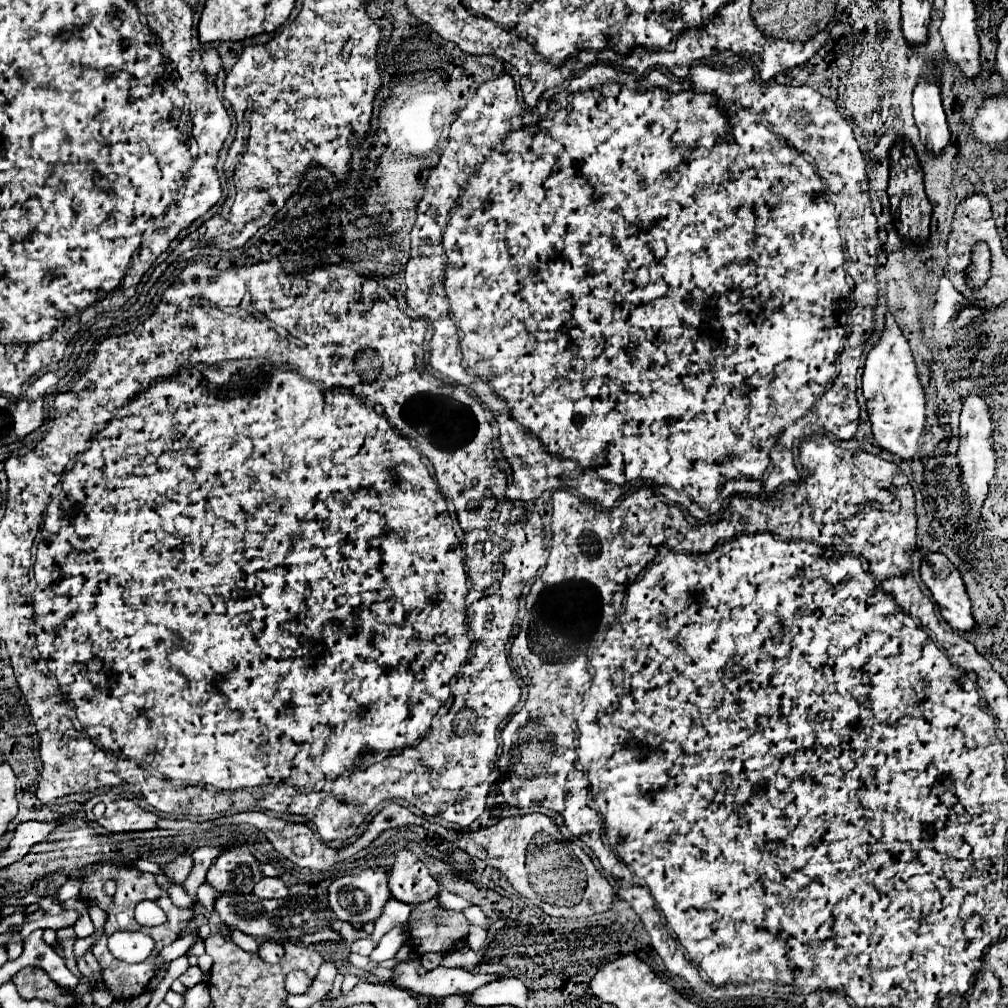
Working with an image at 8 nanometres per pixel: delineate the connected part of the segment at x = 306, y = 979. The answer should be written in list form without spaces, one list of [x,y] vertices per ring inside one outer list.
[[[294,970],[286,976],[286,992],[288,994],[306,994],[312,986],[314,978],[302,970]]]

